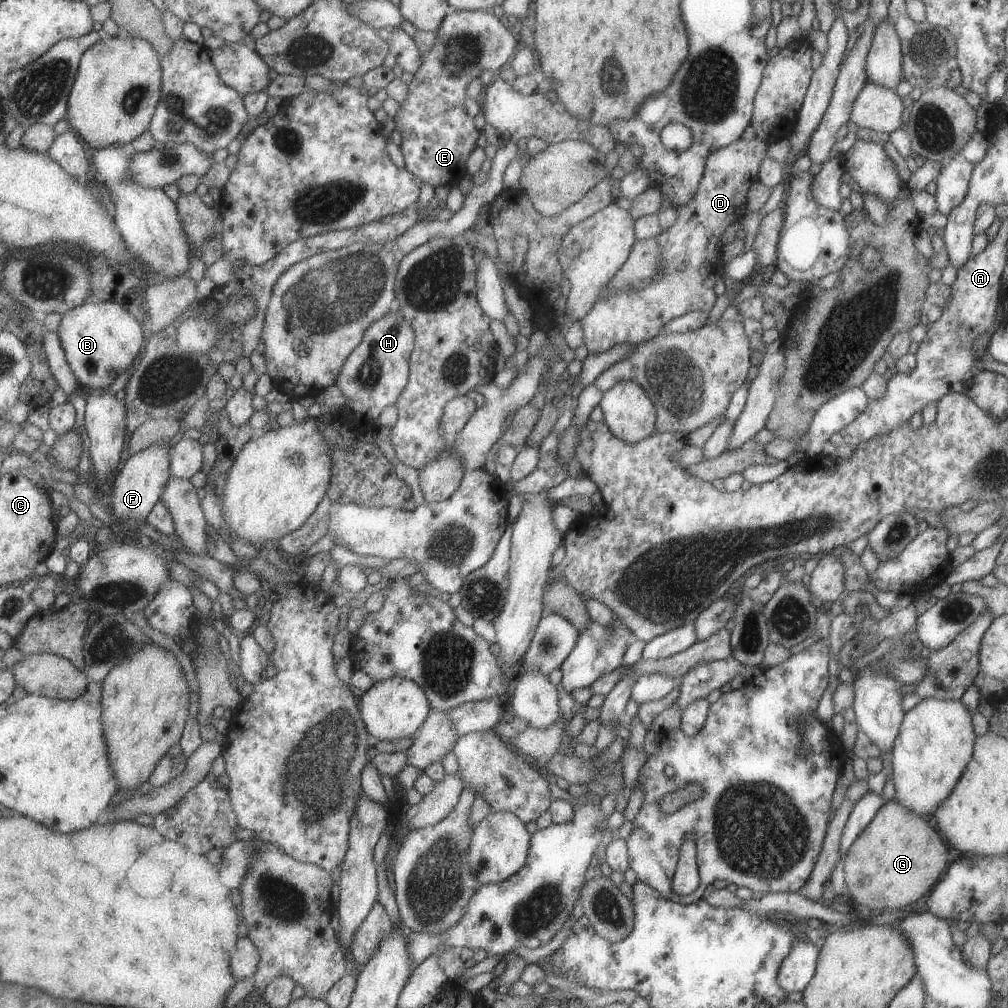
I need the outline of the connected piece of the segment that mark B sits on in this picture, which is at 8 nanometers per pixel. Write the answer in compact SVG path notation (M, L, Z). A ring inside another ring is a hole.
M89 300L61 316L57 332L64 344L66 357L86 390L111 385L116 375L133 366L145 344L142 322L124 305Z

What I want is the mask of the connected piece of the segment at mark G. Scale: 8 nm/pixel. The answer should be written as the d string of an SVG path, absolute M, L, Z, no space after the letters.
M895 800L885 801L846 850L844 884L853 905L884 911L923 899L950 863L945 845L926 818Z

